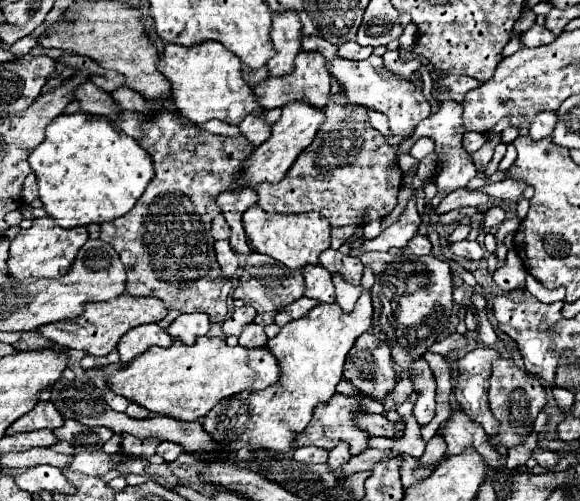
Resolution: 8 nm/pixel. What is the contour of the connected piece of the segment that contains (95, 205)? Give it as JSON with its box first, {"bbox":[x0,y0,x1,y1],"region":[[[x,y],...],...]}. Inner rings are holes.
{"bbox":[28,114,154,228],"region":[[[62,114],[50,122],[46,128],[46,138],[38,144],[28,158],[40,186],[40,200],[50,218],[56,220],[60,228],[76,228],[88,224],[104,224],[114,218],[124,216],[136,204],[136,200],[146,190],[148,182],[154,178],[154,168],[148,152],[128,134],[116,132],[106,118],[88,114]]]}

